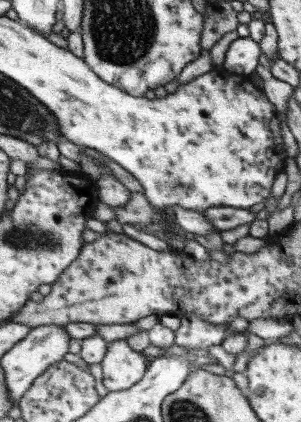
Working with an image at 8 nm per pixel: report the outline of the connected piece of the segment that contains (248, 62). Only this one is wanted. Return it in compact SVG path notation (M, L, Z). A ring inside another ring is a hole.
M238 38L228 46L223 67L231 73L250 75L256 73L262 54L261 45L253 38Z

